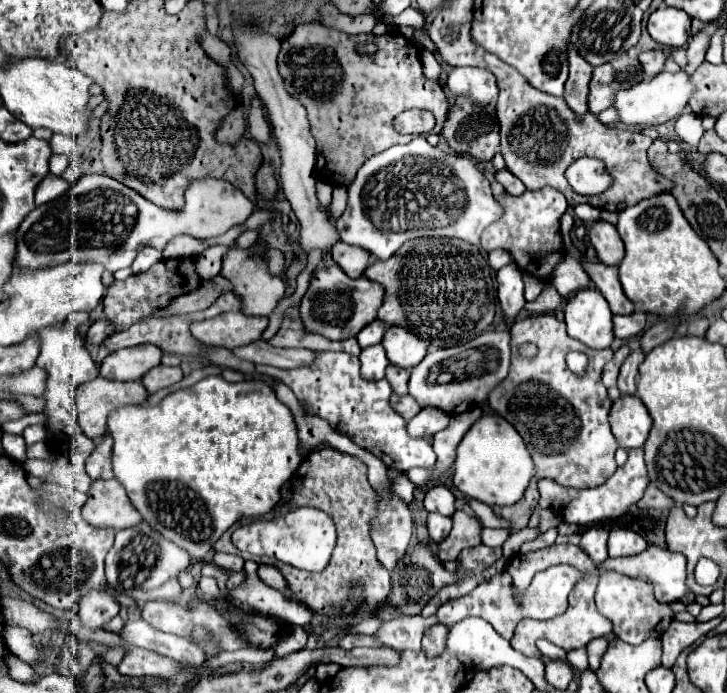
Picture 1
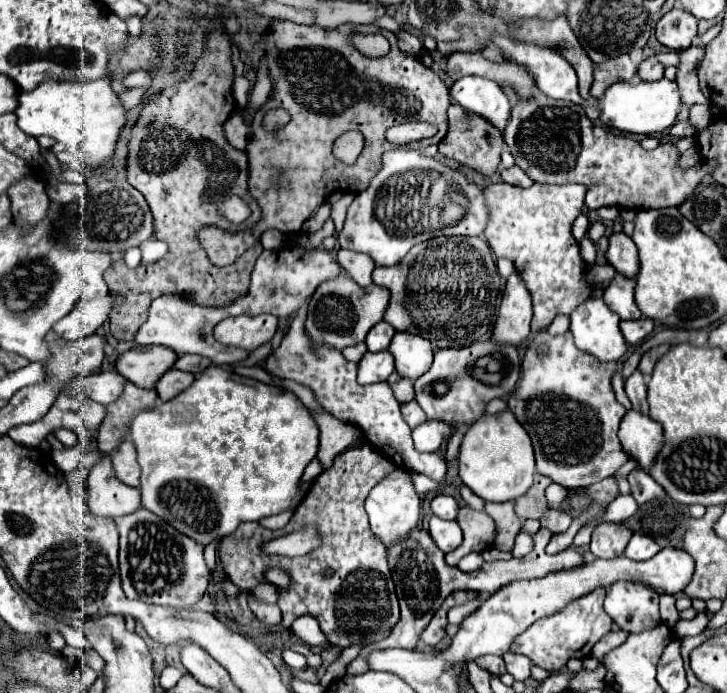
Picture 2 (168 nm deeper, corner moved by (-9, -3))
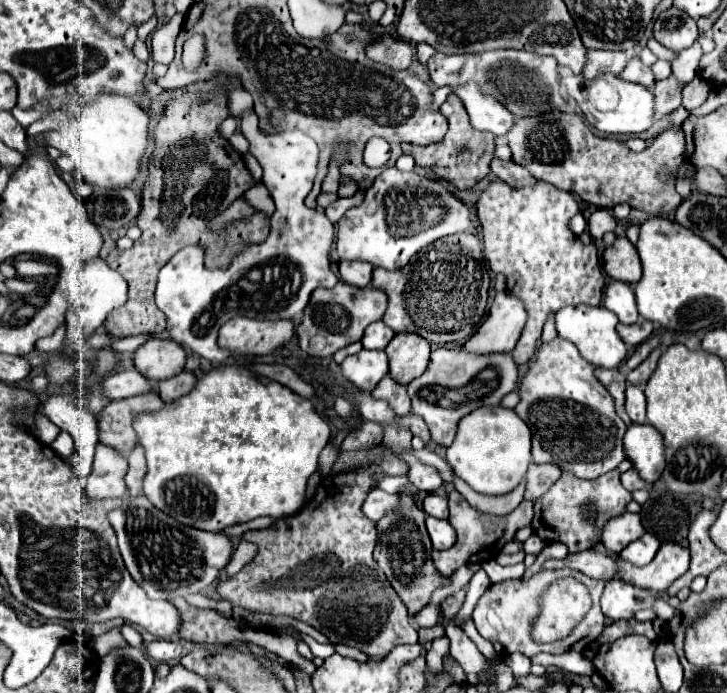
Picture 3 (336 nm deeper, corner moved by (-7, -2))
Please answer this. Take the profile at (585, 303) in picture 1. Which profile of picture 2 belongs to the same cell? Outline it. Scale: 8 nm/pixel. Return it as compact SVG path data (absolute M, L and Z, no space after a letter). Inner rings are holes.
M591 296L571 314L571 332L575 338L575 346L593 354L601 362L619 360L627 352L627 342L619 330L619 316L607 308L601 296Z

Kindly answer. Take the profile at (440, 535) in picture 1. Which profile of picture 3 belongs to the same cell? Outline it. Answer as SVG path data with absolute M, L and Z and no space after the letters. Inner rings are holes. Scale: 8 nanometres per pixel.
M427 517L427 531L429 531L429 537L431 537L433 549L449 549L451 543L455 543L455 539L457 539L451 523L443 521L443 519Z

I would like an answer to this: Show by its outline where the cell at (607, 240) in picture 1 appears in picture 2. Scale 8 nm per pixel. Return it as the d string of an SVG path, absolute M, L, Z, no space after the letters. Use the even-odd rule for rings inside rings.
M613 232L609 236L607 262L623 276L635 278L639 272L639 254L637 246L625 232Z

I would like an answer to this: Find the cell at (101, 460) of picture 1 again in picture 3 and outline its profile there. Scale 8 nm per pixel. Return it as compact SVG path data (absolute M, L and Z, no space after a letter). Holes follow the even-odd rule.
M137 445L133 449L133 453L129 453L127 461L129 461L129 471L125 475L125 483L127 483L131 497L137 497L143 489L143 479L145 479L145 473L147 473L147 461L145 461L143 447Z

